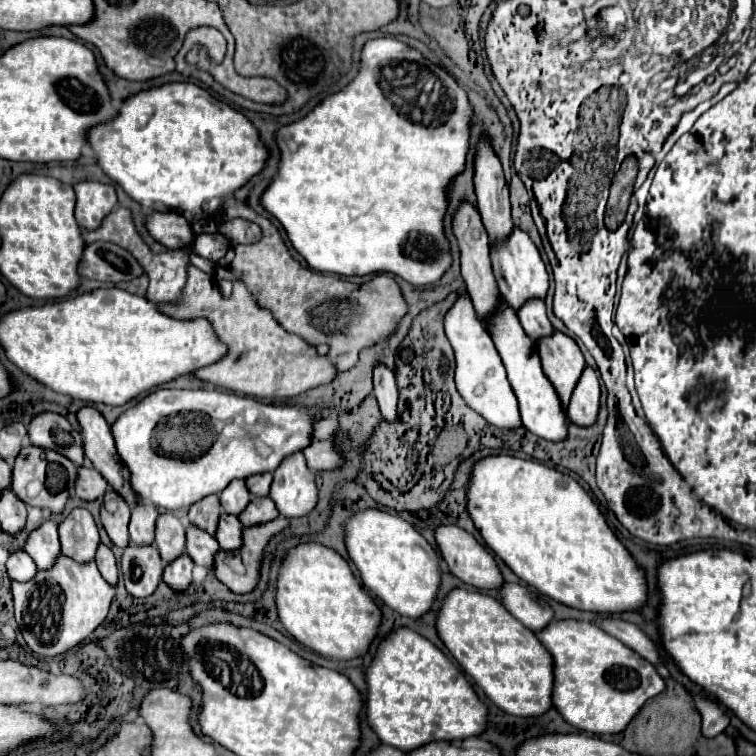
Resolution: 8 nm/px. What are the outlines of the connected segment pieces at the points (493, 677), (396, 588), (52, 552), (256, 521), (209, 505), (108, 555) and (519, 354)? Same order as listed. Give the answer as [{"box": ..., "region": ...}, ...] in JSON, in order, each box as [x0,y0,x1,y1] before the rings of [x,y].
[{"box":[437,589,553,717],"region":[[[453,589],[443,601],[437,617],[437,631],[451,655],[465,669],[467,675],[485,691],[485,695],[509,715],[517,717],[541,717],[553,707],[553,657],[537,635],[517,621],[495,597],[475,589]]]},{"box":[345,511,441,619],"region":[[[359,511],[345,523],[345,543],[371,595],[379,597],[393,611],[413,619],[431,609],[441,587],[441,557],[413,525],[387,511]]]},{"box":[25,521,61,571],"region":[[[45,521],[39,529],[35,529],[25,545],[25,551],[33,557],[39,571],[47,571],[55,565],[61,555],[61,543],[57,537],[57,523]]]},{"box":[239,497,279,527],"region":[[[255,497],[249,503],[249,507],[245,509],[245,513],[239,515],[239,521],[245,527],[251,527],[251,525],[261,525],[261,523],[273,521],[277,515],[279,515],[279,511],[269,497]]]},{"box":[189,495,221,535],"region":[[[211,495],[211,497],[205,497],[203,501],[199,503],[193,503],[191,509],[189,509],[189,523],[215,535],[217,531],[217,523],[219,523],[219,517],[221,517],[221,503],[219,503],[219,497],[217,495]]]},{"box":[95,545,119,587],"region":[[[101,545],[101,549],[97,549],[97,561],[95,563],[97,563],[103,579],[115,587],[119,581],[119,569],[117,569],[117,561],[115,561],[115,555],[111,553],[111,549]]]},{"box":[485,301,567,441],"region":[[[501,301],[501,309],[497,309],[497,313],[485,323],[485,327],[491,333],[495,347],[507,369],[507,379],[519,401],[519,413],[521,413],[523,427],[529,429],[533,435],[543,437],[547,441],[567,439],[567,415],[559,403],[559,397],[553,385],[549,383],[549,379],[545,377],[541,369],[537,347],[533,341],[529,341],[529,337],[525,337],[525,331],[521,329],[517,315],[509,309],[509,305],[505,305],[505,301]]]}]

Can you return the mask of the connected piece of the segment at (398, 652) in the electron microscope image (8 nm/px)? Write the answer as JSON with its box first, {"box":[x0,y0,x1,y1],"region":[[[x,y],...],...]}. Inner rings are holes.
{"box":[367,629,487,753],"region":[[[395,629],[381,645],[367,671],[367,723],[385,745],[397,747],[405,753],[415,751],[433,741],[463,741],[479,737],[487,729],[487,707],[467,681],[465,673],[431,641],[411,629]]]}

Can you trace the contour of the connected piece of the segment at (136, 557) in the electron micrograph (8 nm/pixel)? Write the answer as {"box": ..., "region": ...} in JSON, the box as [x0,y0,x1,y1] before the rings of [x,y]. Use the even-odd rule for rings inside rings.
{"box":[121,545,163,597],"region":[[[129,545],[123,551],[121,571],[127,591],[133,597],[149,597],[163,579],[163,561],[155,545],[135,547]]]}

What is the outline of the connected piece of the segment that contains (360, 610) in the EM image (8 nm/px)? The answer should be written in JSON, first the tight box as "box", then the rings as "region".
{"box":[277,543,383,661],"region":[[[305,543],[287,553],[277,585],[277,609],[281,623],[299,643],[337,661],[365,655],[383,619],[383,611],[365,593],[347,561],[319,543]]]}

